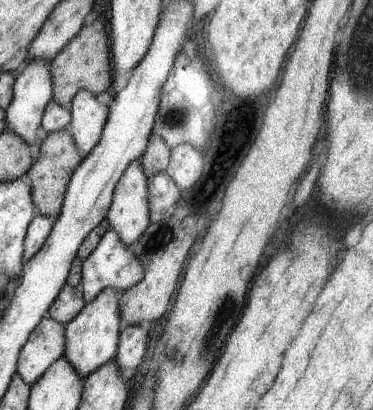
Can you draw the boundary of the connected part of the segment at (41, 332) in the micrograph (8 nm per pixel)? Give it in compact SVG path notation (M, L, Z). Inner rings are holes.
M48 316L37 325L21 349L17 375L34 385L64 355L64 327Z

